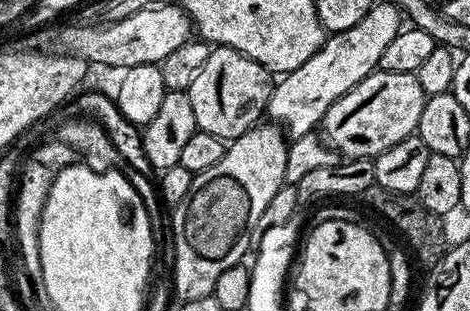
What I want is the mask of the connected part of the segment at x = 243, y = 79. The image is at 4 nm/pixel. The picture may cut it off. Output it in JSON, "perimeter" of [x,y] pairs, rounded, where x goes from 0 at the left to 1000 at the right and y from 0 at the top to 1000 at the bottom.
{"perimeter":[[[451,151],[445,186],[436,212],[428,212],[428,238],[419,238],[402,299],[417,415],[453,431],[477,457],[504,447],[553,395],[568,357],[568,322],[577,309],[579,280],[579,235],[538,199],[538,186],[494,154]]]}

